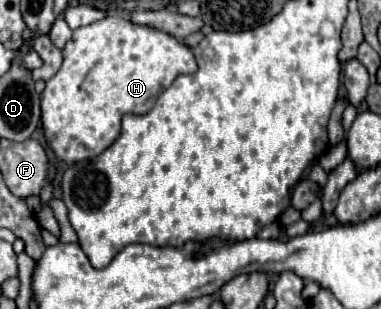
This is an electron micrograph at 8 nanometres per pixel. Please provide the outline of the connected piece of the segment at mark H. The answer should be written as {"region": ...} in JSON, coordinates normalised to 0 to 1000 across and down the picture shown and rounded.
{"region":[[[281,52],[234,84],[213,84],[192,97],[192,123],[165,155],[165,207],[150,239],[123,259],[108,304],[108,395],[118,453],[160,524],[197,531],[239,518],[260,505],[276,479],[286,479],[312,440],[318,382],[328,369],[386,369],[402,350],[423,291],[449,278],[465,246],[507,239],[512,227],[517,207],[501,155],[433,104],[360,84],[318,52]]]}

